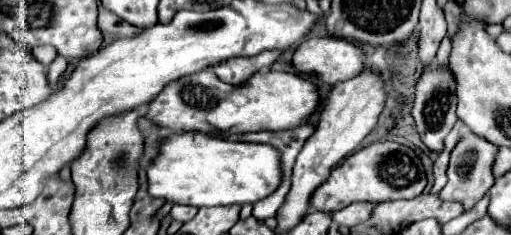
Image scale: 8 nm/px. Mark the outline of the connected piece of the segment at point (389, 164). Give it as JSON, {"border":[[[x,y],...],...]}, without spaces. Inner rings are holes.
{"border":[[[384,140],[356,150],[340,166],[336,166],[328,176],[328,182],[324,182],[324,186],[318,186],[316,194],[312,194],[312,208],[330,214],[332,210],[340,210],[360,200],[368,200],[368,202],[412,200],[420,196],[424,186],[426,186],[424,166],[420,158],[414,154],[414,150]]]}

